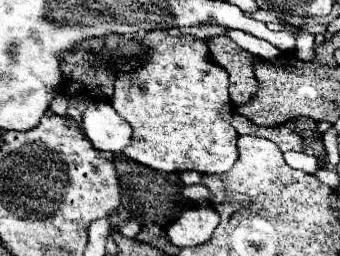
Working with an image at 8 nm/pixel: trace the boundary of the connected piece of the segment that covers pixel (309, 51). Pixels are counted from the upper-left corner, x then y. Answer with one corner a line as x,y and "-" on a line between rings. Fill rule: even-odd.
297,34
299,40
297,40
297,48
295,48
295,54
299,60
303,62
311,62
315,60
315,38
311,38
311,34

